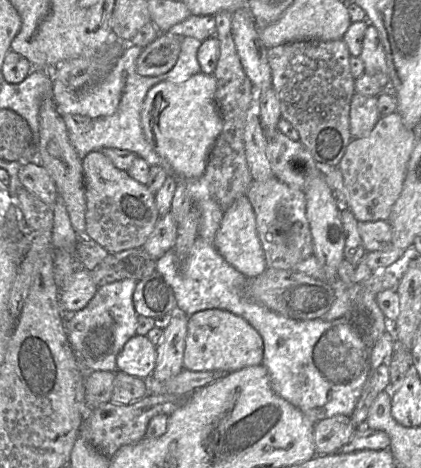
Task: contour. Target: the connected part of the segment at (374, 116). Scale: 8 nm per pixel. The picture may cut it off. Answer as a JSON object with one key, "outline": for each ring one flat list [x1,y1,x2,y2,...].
{"outline":[[353,95,350,104,350,132,352,138,368,136,381,119,377,97]]}

